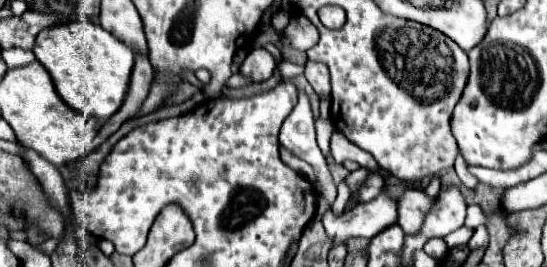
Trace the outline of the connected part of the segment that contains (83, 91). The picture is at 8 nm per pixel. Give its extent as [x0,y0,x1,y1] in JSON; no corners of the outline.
[34,20,134,120]

